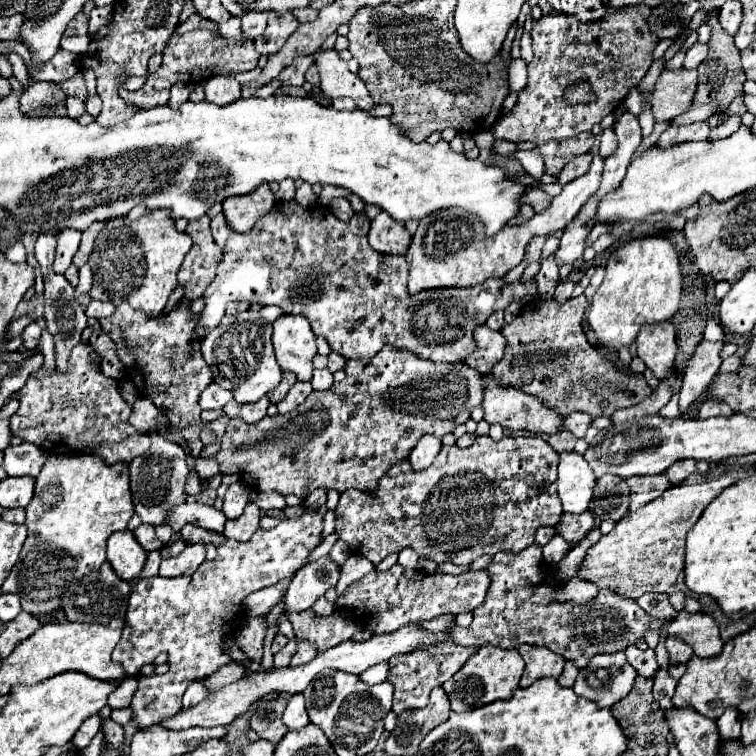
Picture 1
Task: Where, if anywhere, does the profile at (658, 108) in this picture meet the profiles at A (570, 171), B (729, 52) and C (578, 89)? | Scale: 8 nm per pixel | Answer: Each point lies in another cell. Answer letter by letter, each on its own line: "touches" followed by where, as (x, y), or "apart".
A: apart
B: touches (696, 87)
C: apart

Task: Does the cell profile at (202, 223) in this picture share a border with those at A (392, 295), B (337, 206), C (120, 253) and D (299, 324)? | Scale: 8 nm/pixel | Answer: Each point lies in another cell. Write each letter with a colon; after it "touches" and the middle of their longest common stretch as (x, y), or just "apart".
A: touches (215, 273)
B: apart
C: touches (185, 256)
D: apart

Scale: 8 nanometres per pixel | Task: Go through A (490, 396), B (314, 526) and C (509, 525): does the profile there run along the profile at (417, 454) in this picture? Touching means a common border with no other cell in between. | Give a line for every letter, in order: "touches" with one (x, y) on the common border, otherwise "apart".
A: apart
B: apart
C: touches (423, 468)

